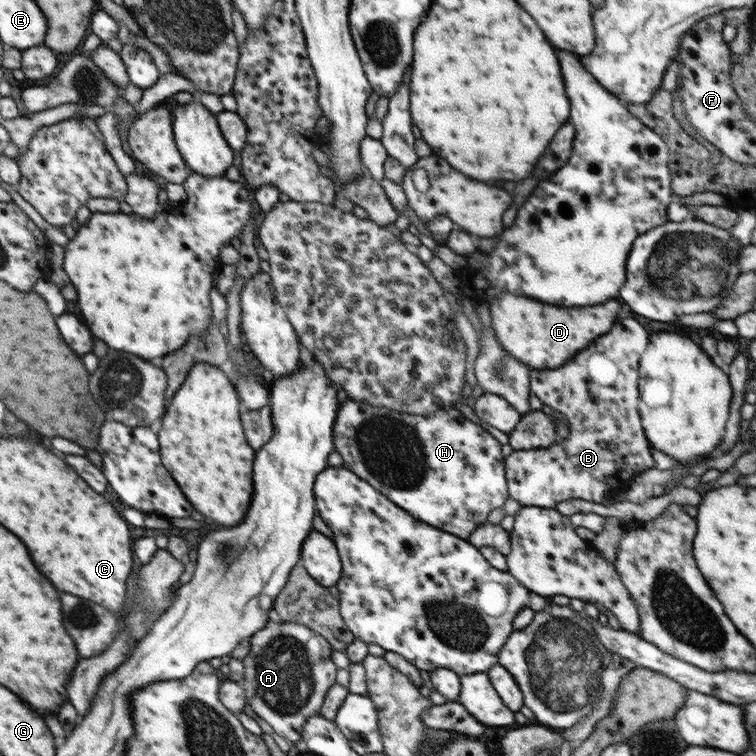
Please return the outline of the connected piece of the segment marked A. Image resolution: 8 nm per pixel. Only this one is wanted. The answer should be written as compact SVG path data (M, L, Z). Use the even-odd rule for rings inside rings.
M276 617L262 628L256 635L249 639L250 650L243 658L244 665L244 686L247 704L266 720L274 729L276 734L296 743L302 738L302 731L306 721L321 711L326 692L335 683L336 670L339 668L334 664L331 654L332 645L312 631L307 626L296 623L282 622Z

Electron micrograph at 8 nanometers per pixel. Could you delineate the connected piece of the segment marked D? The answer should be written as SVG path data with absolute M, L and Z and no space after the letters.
M500 293L491 300L489 309L497 339L510 356L531 369L554 369L585 349L592 340L606 334L617 321L620 304L612 300L588 308L562 308Z

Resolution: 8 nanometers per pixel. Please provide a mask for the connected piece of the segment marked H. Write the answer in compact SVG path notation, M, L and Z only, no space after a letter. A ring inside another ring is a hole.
M347 399L340 404L335 422L333 441L335 451L342 455L343 466L367 480L410 516L434 528L466 541L472 531L487 523L488 514L502 507L509 497L500 442L483 427L464 417L456 406L422 416Z

